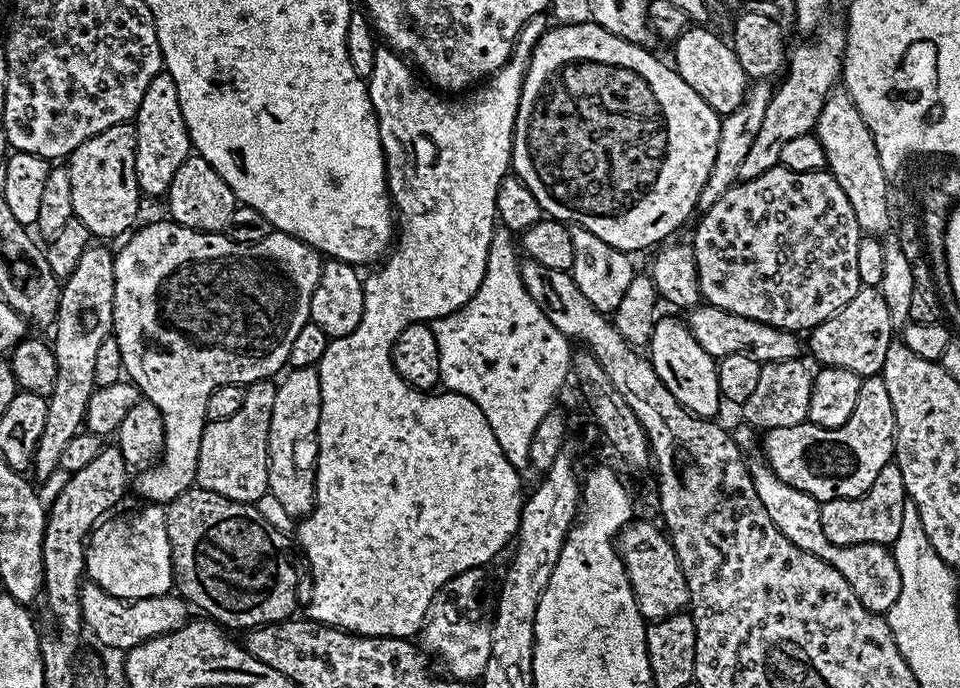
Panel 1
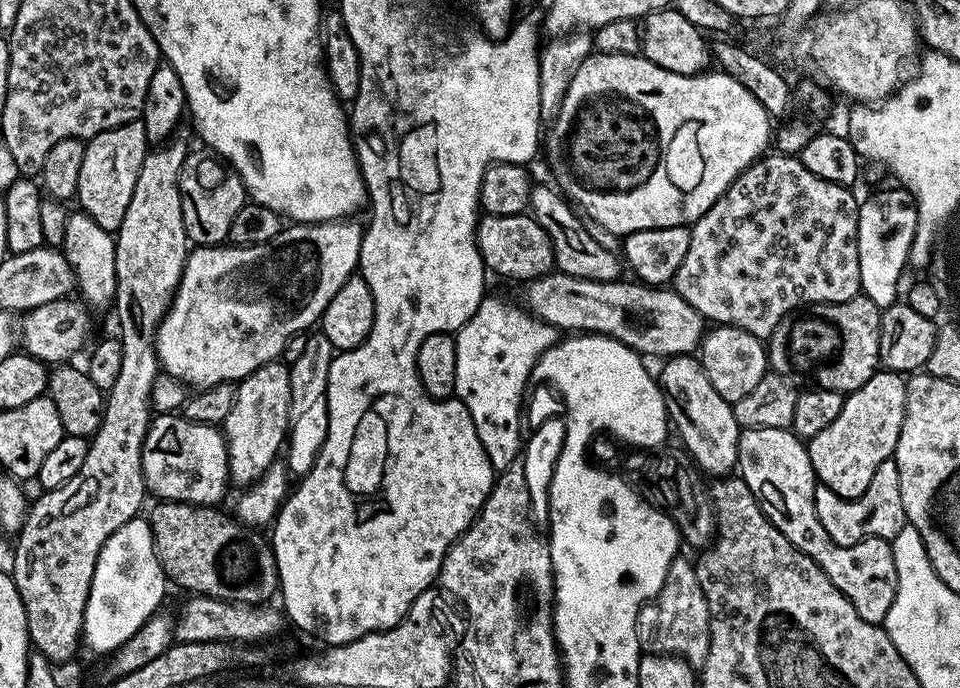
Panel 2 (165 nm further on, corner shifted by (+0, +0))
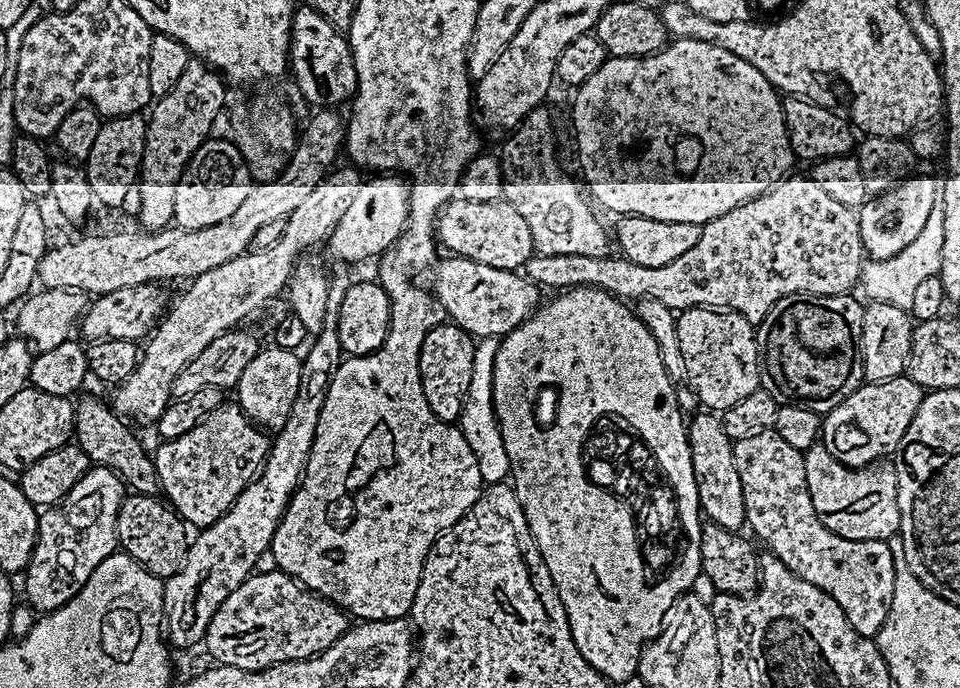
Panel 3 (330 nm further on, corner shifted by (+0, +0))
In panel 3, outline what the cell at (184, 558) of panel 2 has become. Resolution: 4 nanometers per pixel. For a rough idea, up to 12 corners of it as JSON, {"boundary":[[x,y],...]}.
{"boundary":[[125,495],[119,547],[147,572],[173,576],[190,528],[163,499]]}

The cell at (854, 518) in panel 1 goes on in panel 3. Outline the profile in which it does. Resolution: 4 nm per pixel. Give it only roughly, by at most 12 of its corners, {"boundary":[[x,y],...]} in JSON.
{"boundary":[[804,453],[818,518],[847,540],[900,531],[896,466]]}

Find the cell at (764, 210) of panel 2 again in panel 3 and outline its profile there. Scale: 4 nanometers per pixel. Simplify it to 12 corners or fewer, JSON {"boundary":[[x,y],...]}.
{"boundary":[[807,175],[701,227],[666,266],[534,254],[544,290],[737,312],[842,296],[857,209]]}

